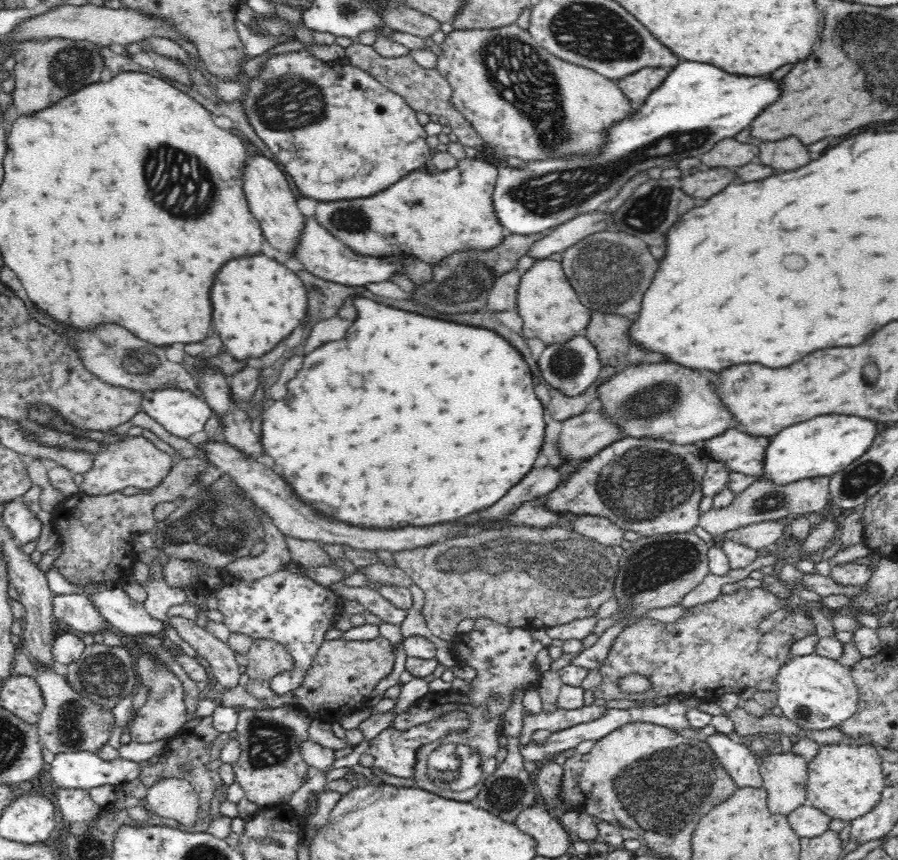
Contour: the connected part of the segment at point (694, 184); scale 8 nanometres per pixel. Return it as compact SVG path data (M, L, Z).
M706 168L691 175L686 173L677 184L686 194L705 201L736 182L735 172L733 168Z

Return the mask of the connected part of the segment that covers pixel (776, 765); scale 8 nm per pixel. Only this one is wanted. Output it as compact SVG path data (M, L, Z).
M792 752L770 754L759 761L759 774L771 814L788 817L807 804L808 764Z

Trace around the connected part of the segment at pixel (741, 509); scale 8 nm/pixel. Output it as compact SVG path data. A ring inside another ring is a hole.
M830 477L802 479L780 486L766 479L757 478L744 492L734 497L734 500L723 509L710 509L699 517L699 526L714 535L717 540L732 530L744 528L749 524L764 521L785 521L790 516L802 516L810 512L818 512L829 503Z

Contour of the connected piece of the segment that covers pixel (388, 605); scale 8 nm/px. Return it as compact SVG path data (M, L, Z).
M342 582L331 584L329 586L332 592L335 592L344 601L358 600L362 606L375 614L383 621L391 622L392 624L401 624L407 616L407 610L396 608L390 600L386 600L382 594L377 590L361 587L350 587L344 585Z

